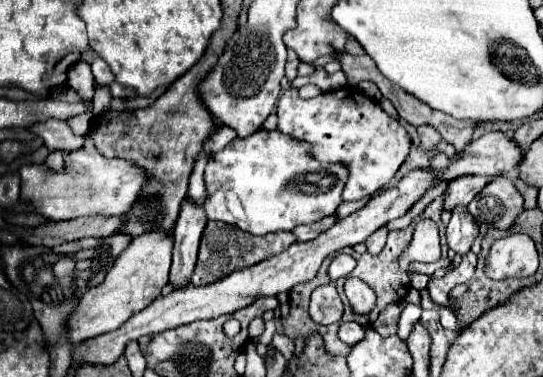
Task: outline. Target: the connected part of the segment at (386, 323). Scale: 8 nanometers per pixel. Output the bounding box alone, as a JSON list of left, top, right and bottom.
[372,302,404,336]

